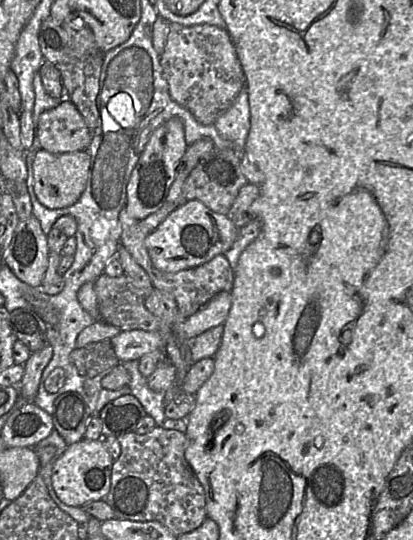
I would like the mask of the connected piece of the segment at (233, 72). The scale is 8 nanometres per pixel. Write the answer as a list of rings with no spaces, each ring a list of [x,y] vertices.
[[[170,23],[160,64],[172,99],[203,125],[214,124],[233,104],[245,84],[244,72],[230,35],[215,25]]]

